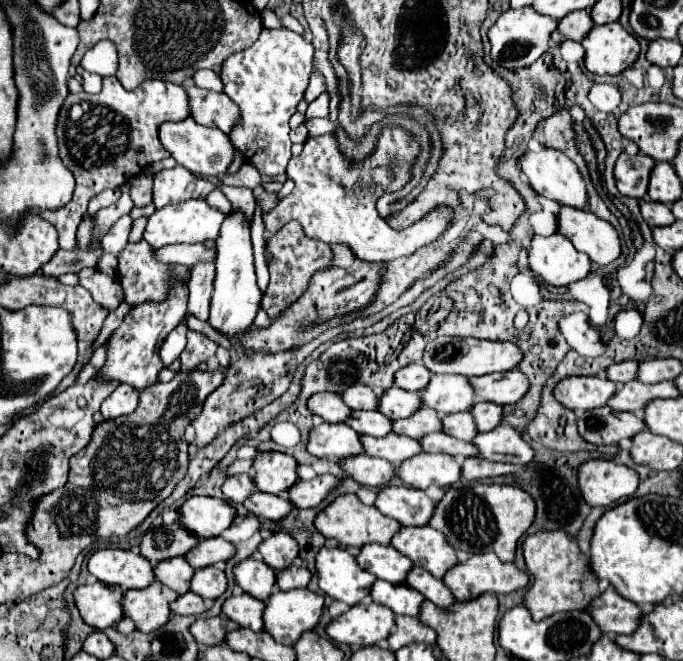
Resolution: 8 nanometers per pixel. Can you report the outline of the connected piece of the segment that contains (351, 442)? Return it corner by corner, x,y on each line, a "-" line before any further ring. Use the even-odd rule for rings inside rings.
322,423
310,431
308,451
314,457
342,461
364,453
360,443
360,433
352,431
346,423

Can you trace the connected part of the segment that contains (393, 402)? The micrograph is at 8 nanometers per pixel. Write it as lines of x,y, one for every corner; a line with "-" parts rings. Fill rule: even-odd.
392,387
392,389
384,391
384,395
380,399
380,413
384,413
390,419
404,419
404,417
420,411
420,407
424,407
420,403
420,395
404,391
400,387

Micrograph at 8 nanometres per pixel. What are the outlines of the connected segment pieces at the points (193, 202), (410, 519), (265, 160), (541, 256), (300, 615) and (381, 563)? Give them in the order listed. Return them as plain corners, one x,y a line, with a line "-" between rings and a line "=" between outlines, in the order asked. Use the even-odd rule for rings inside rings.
190,199
184,203
176,203
176,205
168,205
164,209
154,211
154,215
150,215
148,223
146,223
146,231
144,231
144,239
154,247
160,249
164,245
172,245
172,243
202,243
202,241
214,241
220,233
220,225
226,219
226,213
222,213
220,209
210,207
204,199
=
386,485
380,489
376,509
402,525
428,525
436,503
422,491
412,487
=
262,29
258,41
230,55
224,61
224,71
220,73
224,83
224,93
240,107
242,123
230,133
230,141
244,155
246,163
254,165
260,175
276,177
286,171
292,157
292,141
288,137
288,121
296,113
296,105
302,101
312,75
314,45
302,35
290,29
=
560,233
550,237
534,235
528,249
528,261
532,271
554,287
566,287
588,277
592,271
588,255
576,251
570,239
=
308,589
276,591
266,601
264,631
282,645
294,645
302,633
318,625
322,607
324,597
=
376,543
364,545
356,561
364,571
388,583
404,583
408,571
414,567
414,563
406,555
396,551
392,545
376,545

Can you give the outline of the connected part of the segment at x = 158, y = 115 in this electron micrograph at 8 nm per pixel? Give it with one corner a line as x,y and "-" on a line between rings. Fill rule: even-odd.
104,77
102,79
102,91
98,95
88,95
88,93
70,93
62,105
60,117
58,117
58,139
60,139
60,157
68,169
72,169
76,177
76,189
72,199
66,203
66,207
56,209
56,211
42,211
40,215
50,221
58,233
60,233
60,247
62,249
74,249
76,247
76,229
80,225
80,219
84,217
88,209
88,201
98,195
104,189
116,189
124,181
132,179
138,175
142,169
148,165
162,161
168,155
164,145
158,139
158,127
164,121
178,121
190,117
190,103
188,103
188,93
184,87
168,83
168,81
158,81
150,79
144,81
140,87
134,91
126,91
116,77

